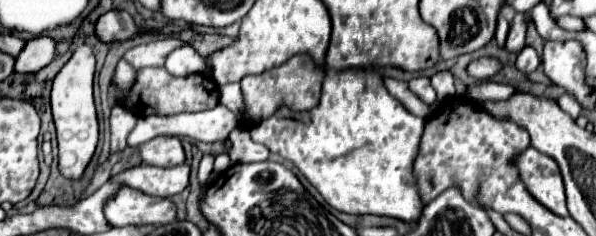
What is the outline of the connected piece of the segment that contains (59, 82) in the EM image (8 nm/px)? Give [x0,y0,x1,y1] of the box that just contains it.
[51,45,99,179]

